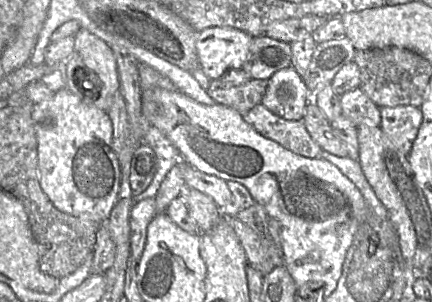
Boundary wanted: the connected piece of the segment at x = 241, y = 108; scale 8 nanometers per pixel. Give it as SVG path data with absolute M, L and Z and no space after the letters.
M250 79L247 83L229 89L207 89L217 103L237 110L242 116L254 106L261 104L268 80Z

